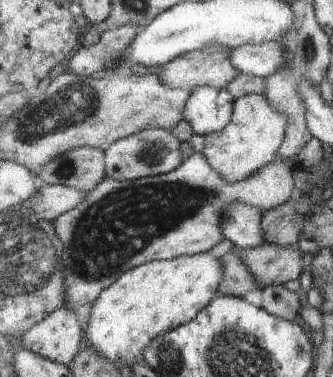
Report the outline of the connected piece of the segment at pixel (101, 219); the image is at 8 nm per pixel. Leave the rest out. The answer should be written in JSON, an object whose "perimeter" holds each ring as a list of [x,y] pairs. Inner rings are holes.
{"perimeter":[[[192,153],[176,170],[165,175],[144,177],[135,181],[117,181],[106,177],[96,189],[86,193],[86,198],[70,212],[54,218],[54,228],[62,242],[66,242],[64,258],[65,301],[68,310],[78,306],[93,304],[101,294],[110,288],[118,277],[128,270],[149,262],[174,260],[180,256],[196,256],[210,252],[214,246],[224,242],[222,236],[222,214],[232,202],[244,202],[260,210],[270,210],[274,206],[287,203],[297,196],[294,169],[297,163],[278,158],[274,164],[260,168],[256,174],[240,182],[226,182],[204,155]]]}

